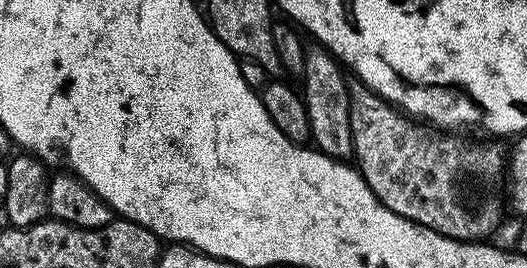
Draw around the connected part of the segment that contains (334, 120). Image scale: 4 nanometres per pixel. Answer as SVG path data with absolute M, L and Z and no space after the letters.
M309 46L305 50L305 88L303 99L307 106L309 134L318 152L327 154L332 160L348 161L354 155L349 117L349 86L345 80L347 72L336 56L327 48Z

